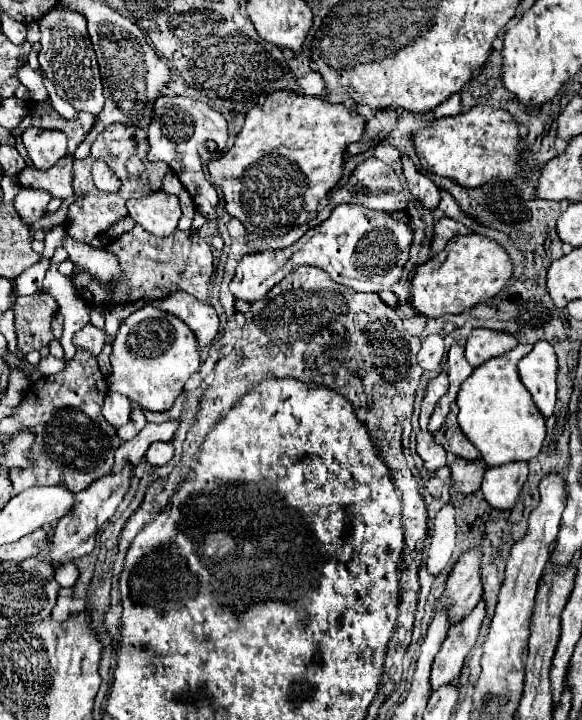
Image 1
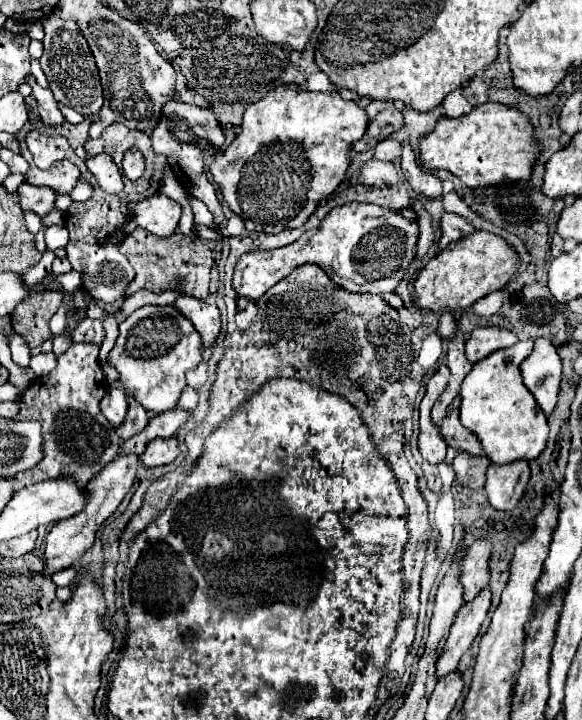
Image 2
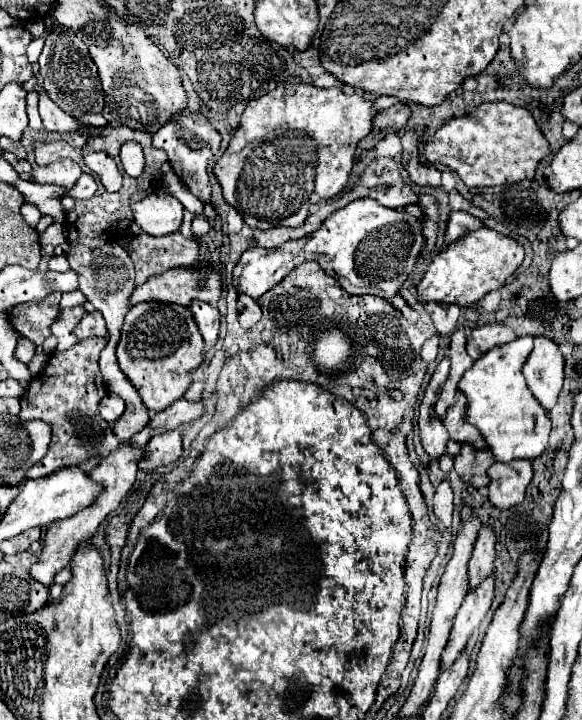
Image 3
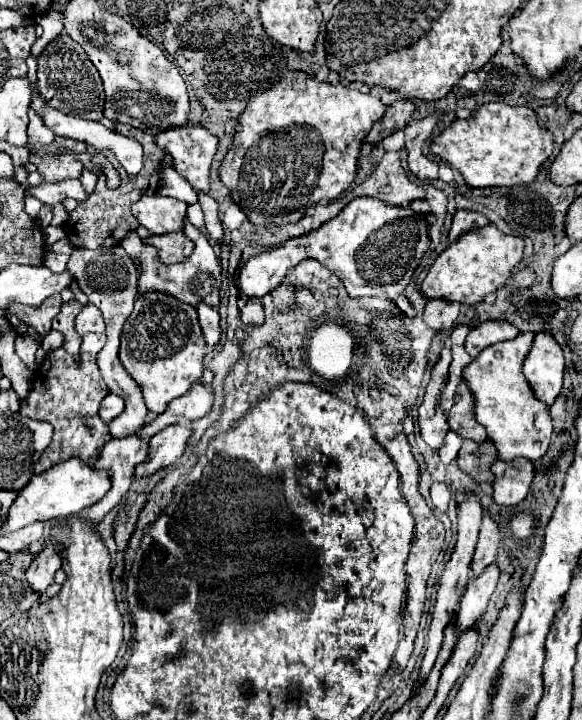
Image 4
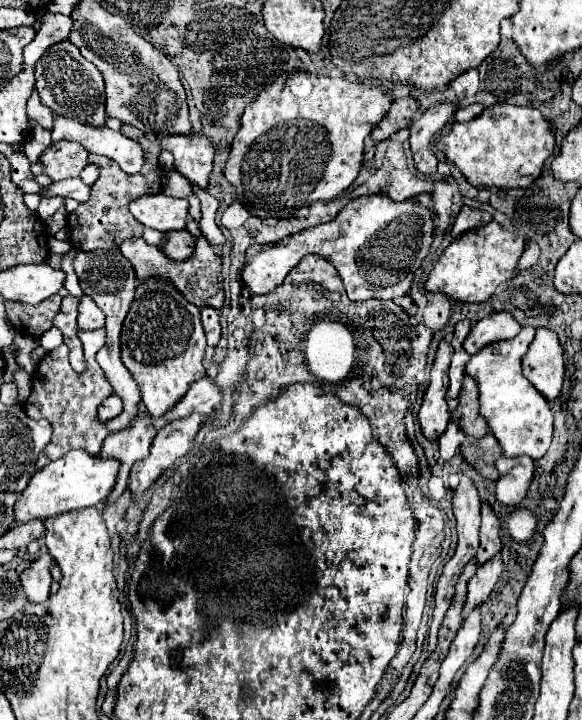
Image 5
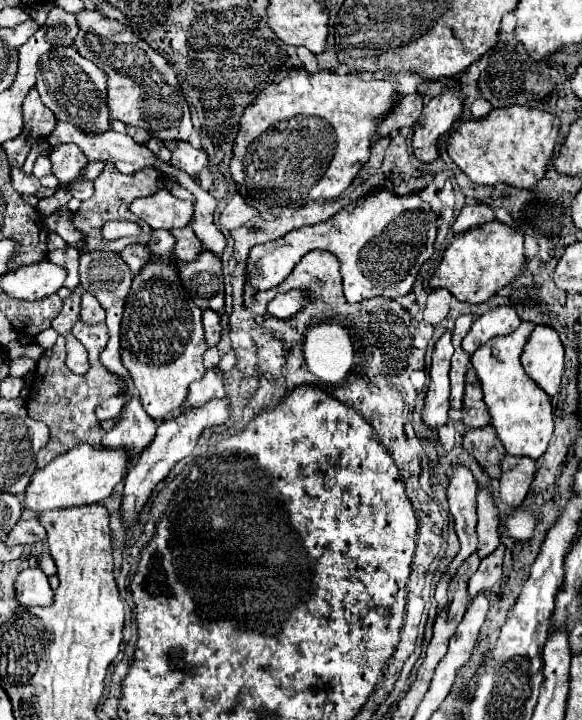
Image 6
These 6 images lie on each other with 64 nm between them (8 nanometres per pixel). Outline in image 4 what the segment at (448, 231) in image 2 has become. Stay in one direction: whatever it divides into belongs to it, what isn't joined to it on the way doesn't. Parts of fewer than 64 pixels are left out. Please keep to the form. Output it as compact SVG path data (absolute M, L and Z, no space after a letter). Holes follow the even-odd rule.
M458 210L454 214L454 220L452 220L452 228L450 228L448 238L450 238L450 242L454 242L458 236L462 236L462 234L474 230L474 228L482 228L488 222L490 220L484 214L480 214L480 212L474 212L474 210Z

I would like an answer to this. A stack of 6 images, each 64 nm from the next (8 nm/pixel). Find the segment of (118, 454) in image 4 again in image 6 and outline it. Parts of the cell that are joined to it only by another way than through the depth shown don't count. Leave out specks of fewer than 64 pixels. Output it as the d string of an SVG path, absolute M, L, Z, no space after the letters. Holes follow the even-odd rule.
M132 396L128 404L124 404L118 420L114 426L104 434L102 446L122 446L126 448L132 456L152 440L156 434L156 424L154 420L144 412L140 398Z

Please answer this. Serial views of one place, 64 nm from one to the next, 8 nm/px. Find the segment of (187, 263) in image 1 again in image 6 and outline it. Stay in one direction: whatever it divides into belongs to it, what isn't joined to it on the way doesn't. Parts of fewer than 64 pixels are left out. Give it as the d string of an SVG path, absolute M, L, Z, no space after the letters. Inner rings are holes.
M192 226L180 228L180 230L172 232L172 234L174 234L174 238L176 238L176 248L174 248L174 252L176 252L176 258L178 258L178 260L182 260L182 262L194 262L194 260L200 256L200 252L204 250L204 246L202 246L202 242L196 238Z

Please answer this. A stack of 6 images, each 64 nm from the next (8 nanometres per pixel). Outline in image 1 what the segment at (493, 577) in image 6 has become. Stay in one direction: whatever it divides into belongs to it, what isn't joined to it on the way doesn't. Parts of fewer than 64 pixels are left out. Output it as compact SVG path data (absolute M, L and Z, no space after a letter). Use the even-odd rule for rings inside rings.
M480 600L468 616L464 616L456 624L452 624L448 638L442 644L438 656L432 664L432 674L430 674L432 690L436 690L460 676L464 658L476 644L484 616L486 616L486 600Z

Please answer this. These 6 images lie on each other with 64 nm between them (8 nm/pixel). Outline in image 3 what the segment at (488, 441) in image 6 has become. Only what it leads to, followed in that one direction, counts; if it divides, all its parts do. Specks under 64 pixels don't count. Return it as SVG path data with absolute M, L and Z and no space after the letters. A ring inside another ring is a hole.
M462 444L460 454L454 460L454 470L472 486L488 486L490 476L488 468L494 464L494 456L490 448L474 448L472 444Z

